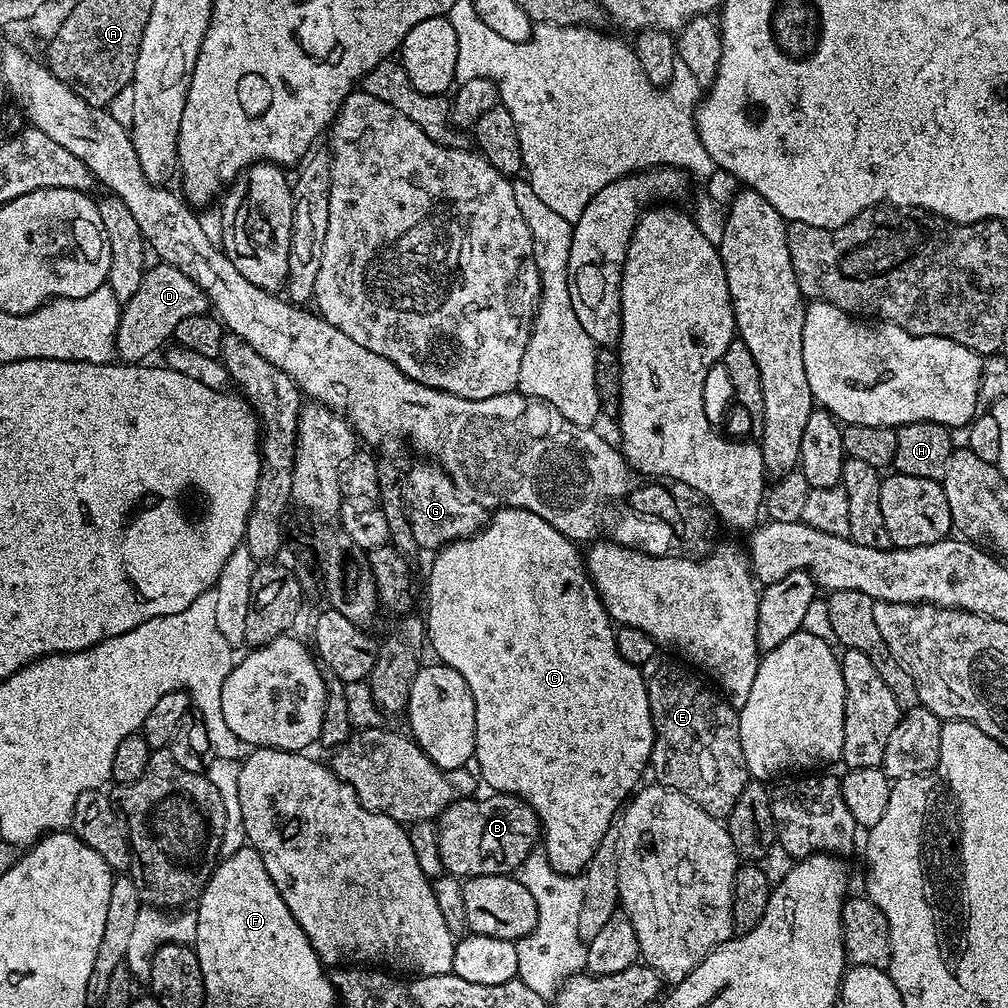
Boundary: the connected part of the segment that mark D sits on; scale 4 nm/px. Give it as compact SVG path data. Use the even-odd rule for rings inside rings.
M156 262L145 271L134 296L121 307L115 336L115 353L123 363L141 363L156 348L161 349L173 337L179 322L190 316L205 315L210 308L208 296L182 270L173 264Z

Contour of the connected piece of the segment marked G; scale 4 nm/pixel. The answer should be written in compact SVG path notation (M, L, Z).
M434 464L416 466L408 474L406 482L401 485L404 509L410 522L411 533L419 549L426 548L430 552L439 551L456 539L467 535L469 506L462 501L461 489L453 482L442 468Z

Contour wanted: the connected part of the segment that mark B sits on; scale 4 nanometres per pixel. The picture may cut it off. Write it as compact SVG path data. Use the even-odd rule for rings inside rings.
M503 794L489 797L489 800L455 799L438 817L438 852L447 875L467 878L515 873L541 843L540 819L525 800Z

